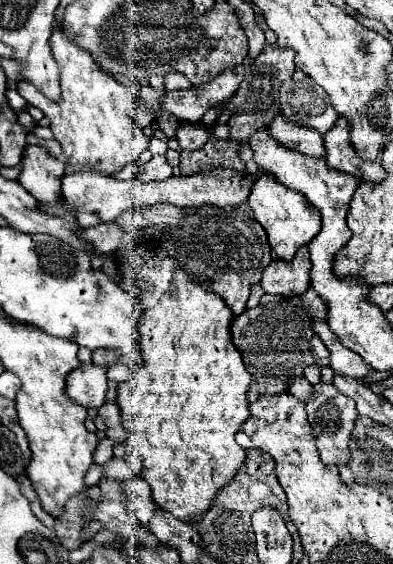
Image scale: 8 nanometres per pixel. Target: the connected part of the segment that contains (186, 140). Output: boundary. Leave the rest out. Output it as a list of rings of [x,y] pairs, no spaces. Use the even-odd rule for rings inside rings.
[[[179,122],[177,142],[181,150],[199,150],[211,136],[211,130],[201,122]]]

